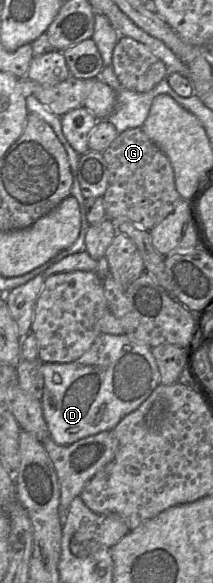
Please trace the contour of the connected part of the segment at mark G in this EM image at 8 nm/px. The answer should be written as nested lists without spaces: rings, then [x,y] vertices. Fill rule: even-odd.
[[[141,127],[119,133],[102,155],[108,169],[108,186],[102,198],[106,216],[115,225],[132,221],[150,231],[179,204],[182,197],[175,186],[171,162]]]

